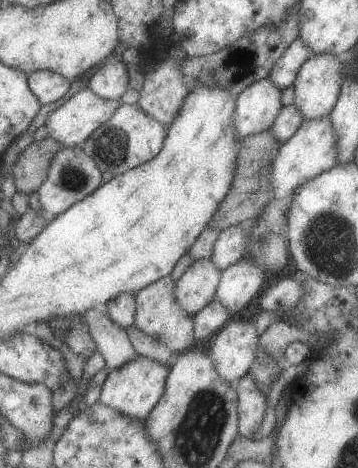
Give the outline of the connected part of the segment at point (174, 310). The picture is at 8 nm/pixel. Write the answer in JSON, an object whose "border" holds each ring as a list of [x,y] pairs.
{"border":[[[169,275],[163,277],[157,283],[153,283],[153,285],[140,290],[137,293],[138,314],[136,324],[145,333],[155,337],[157,341],[167,343],[173,351],[182,354],[185,351],[189,351],[195,345],[195,340],[198,338],[196,335],[196,318],[181,305],[181,301],[177,297],[178,287],[179,281],[175,281]]]}

